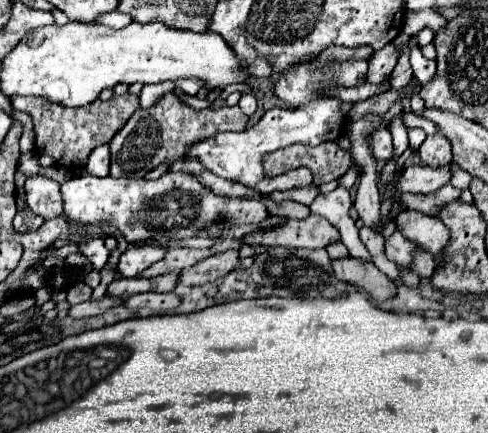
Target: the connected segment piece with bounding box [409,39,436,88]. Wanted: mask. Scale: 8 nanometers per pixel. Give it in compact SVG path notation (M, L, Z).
M412 39L410 43L409 61L410 64L412 64L414 76L416 76L416 80L418 80L418 86L422 88L424 84L428 84L428 82L434 78L434 74L436 74L436 62L434 62L434 60L426 60L426 58L422 56L421 48L418 46L417 40Z

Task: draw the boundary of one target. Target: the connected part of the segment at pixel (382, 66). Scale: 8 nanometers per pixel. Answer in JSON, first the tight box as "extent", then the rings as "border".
{"extent":[367,43,398,84],"border":[[[392,43],[384,48],[375,51],[369,59],[369,68],[367,72],[367,82],[371,84],[380,84],[387,79],[398,61],[398,51]]]}

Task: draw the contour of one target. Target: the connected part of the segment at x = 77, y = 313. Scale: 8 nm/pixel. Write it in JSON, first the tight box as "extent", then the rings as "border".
{"extent":[70,296,126,318],"border":[[[104,296],[100,300],[86,300],[86,302],[80,302],[76,306],[70,308],[70,316],[72,318],[90,318],[90,316],[98,316],[98,314],[104,314],[108,308],[116,306],[116,304],[124,304],[126,298],[112,298],[112,296]]]}

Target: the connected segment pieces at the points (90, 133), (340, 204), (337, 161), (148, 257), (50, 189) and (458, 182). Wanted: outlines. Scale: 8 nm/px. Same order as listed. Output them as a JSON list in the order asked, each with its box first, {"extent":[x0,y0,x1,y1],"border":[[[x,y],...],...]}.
[{"extent":[10,92,140,168],"border":[[[126,92],[124,96],[112,96],[106,102],[102,102],[98,98],[80,108],[52,104],[38,96],[12,96],[10,102],[12,102],[14,110],[26,110],[32,116],[38,146],[42,148],[44,154],[50,154],[56,160],[56,164],[60,164],[64,168],[86,166],[88,154],[96,146],[108,144],[112,140],[112,136],[128,122],[128,118],[134,114],[134,110],[140,108],[138,96],[130,94],[130,92]]]},{"extent":[312,188,372,262],"border":[[[336,188],[328,194],[318,194],[318,198],[312,202],[312,214],[324,216],[332,226],[336,226],[342,234],[342,242],[348,248],[350,256],[358,260],[372,262],[370,252],[358,238],[358,228],[354,226],[354,220],[348,216],[348,210],[352,206],[352,198],[346,188]]]},{"extent":[262,142,352,186],"border":[[[326,142],[320,146],[294,144],[278,152],[270,152],[262,164],[266,176],[278,176],[282,172],[304,166],[312,172],[314,184],[320,186],[346,174],[346,170],[352,166],[352,156],[338,148],[336,142]]]},{"extent":[118,246,166,278],"border":[[[128,246],[128,250],[120,256],[118,272],[122,278],[136,278],[140,276],[150,264],[162,260],[166,248],[162,246]]]},{"extent":[24,174,62,218],"border":[[[36,174],[26,178],[24,184],[28,208],[42,216],[42,218],[56,218],[62,212],[62,198],[60,198],[60,184],[48,176]]]},{"extent":[450,164,472,190],"border":[[[450,164],[450,166],[454,168],[450,184],[452,184],[454,188],[460,188],[460,190],[466,190],[466,188],[468,188],[468,184],[470,184],[470,180],[472,180],[472,176],[470,176],[468,172],[464,172],[462,168],[458,168],[456,164]]]}]

